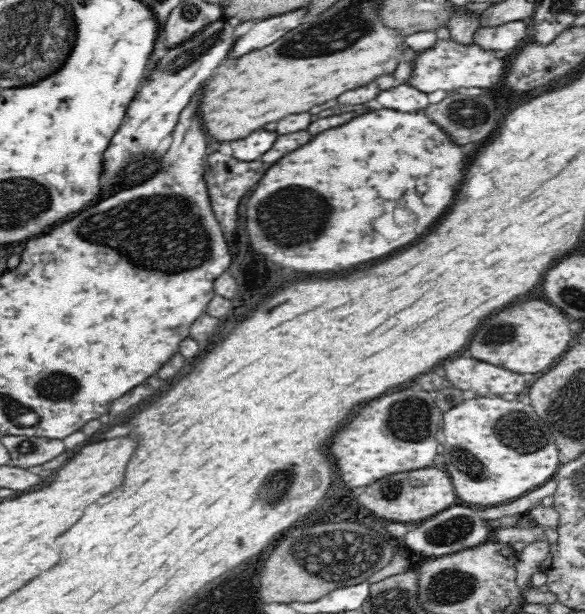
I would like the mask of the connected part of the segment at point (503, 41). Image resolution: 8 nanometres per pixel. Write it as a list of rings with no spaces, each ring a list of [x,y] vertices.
[[[523,20],[508,22],[502,26],[478,27],[474,33],[473,43],[485,50],[512,50],[528,35],[528,27]]]

